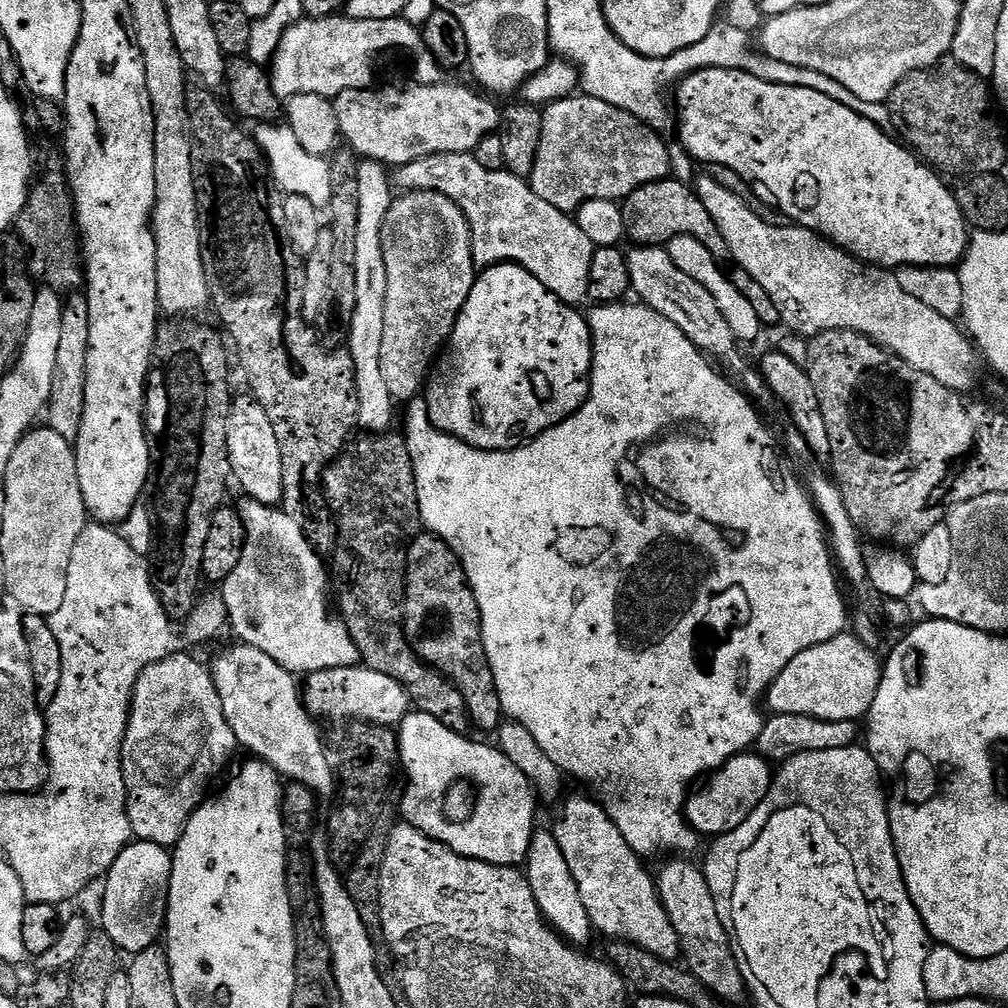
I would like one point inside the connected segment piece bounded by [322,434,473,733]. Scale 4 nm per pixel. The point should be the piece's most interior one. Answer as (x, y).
(371, 490)

